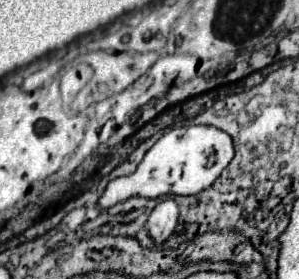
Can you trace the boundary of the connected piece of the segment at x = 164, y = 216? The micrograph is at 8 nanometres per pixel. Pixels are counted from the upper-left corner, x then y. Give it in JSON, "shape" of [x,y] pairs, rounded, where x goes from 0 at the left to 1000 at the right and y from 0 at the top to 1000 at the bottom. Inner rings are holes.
{"shape":[[[555,710],[525,728],[512,763],[498,771],[492,821],[498,821],[498,849],[512,857],[518,878],[538,878],[565,849],[599,842],[625,821],[625,806],[599,792],[599,742],[579,710]]]}

